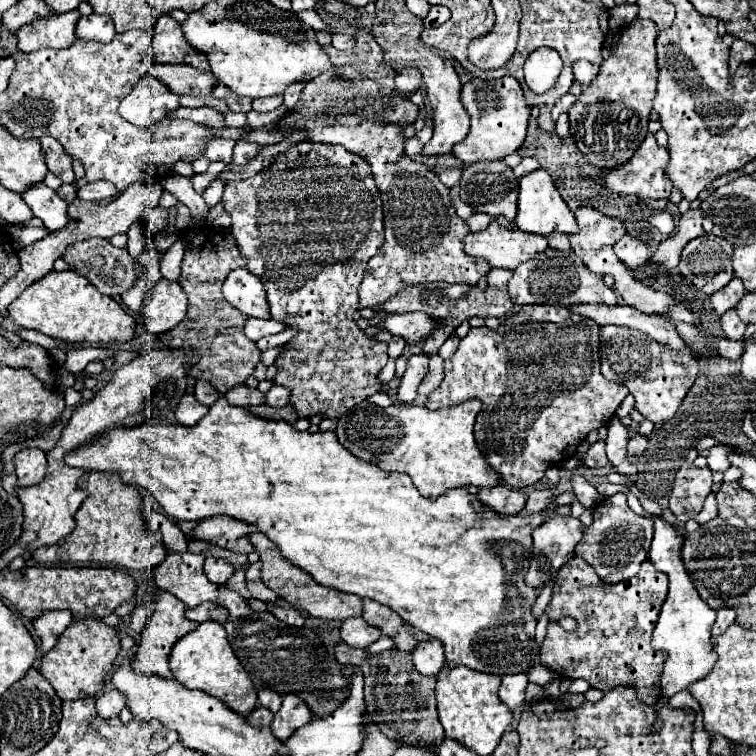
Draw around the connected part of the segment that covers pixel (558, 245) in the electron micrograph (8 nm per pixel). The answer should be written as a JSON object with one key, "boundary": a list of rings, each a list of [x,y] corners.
{"boundary":[[[551,232],[547,236],[547,242],[555,250],[565,250],[565,246],[569,246],[569,236],[567,234],[561,234],[561,232]]]}

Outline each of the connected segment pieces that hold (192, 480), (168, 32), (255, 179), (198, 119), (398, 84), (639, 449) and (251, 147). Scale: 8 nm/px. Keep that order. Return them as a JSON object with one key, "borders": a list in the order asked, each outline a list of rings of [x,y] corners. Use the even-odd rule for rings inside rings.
{"borders":[[[[221,396],[209,412],[195,424],[193,428],[179,426],[179,424],[167,424],[161,420],[153,420],[143,424],[141,428],[111,428],[107,430],[99,440],[93,440],[77,452],[71,452],[65,462],[69,466],[79,466],[85,470],[99,470],[99,472],[115,472],[121,476],[123,482],[127,484],[139,484],[147,488],[157,502],[163,508],[175,508],[173,516],[179,520],[205,520],[217,514],[227,514],[231,518],[243,520],[247,524],[253,524],[257,530],[261,530],[281,552],[285,560],[291,564],[299,566],[307,574],[311,574],[319,584],[347,592],[347,594],[357,594],[361,598],[371,598],[379,604],[389,606],[395,610],[403,620],[411,622],[415,628],[421,632],[427,632],[433,638],[439,638],[445,646],[445,660],[451,668],[455,666],[467,666],[477,672],[489,672],[489,674],[517,674],[517,672],[529,672],[533,666],[539,664],[539,646],[535,640],[535,626],[537,620],[533,616],[533,604],[537,600],[537,590],[529,588],[525,584],[525,574],[531,564],[531,554],[533,554],[533,538],[531,532],[543,524],[543,516],[531,516],[531,518],[519,518],[519,516],[507,516],[493,512],[479,502],[475,502],[475,496],[470,494],[466,488],[450,489],[437,496],[437,498],[427,498],[421,496],[419,490],[411,484],[411,478],[401,472],[385,472],[377,468],[371,462],[359,460],[351,456],[343,446],[337,444],[335,432],[297,432],[291,424],[287,422],[273,422],[273,420],[259,420],[259,416],[247,416],[245,408],[237,408],[227,404],[227,400]]],[[[161,14],[155,24],[155,36],[151,44],[151,54],[159,64],[173,62],[189,62],[197,68],[209,68],[209,60],[203,52],[195,52],[191,44],[185,40],[181,24],[173,20],[169,14]]],[[[313,144],[309,154],[299,156],[289,166],[277,162],[247,180],[227,182],[221,204],[233,218],[231,234],[247,260],[245,268],[259,276],[267,290],[271,320],[297,330],[297,336],[283,346],[283,354],[275,360],[277,376],[273,380],[291,392],[289,404],[297,416],[311,418],[321,414],[323,418],[339,418],[347,408],[381,392],[379,372],[389,360],[387,342],[367,336],[353,320],[365,264],[377,254],[383,240],[383,210],[367,160],[343,146]]],[[[179,106],[169,114],[169,118],[185,118],[195,124],[207,126],[207,128],[221,128],[223,126],[223,114],[211,110],[211,108],[183,108]]],[[[407,68],[403,72],[397,72],[395,76],[395,88],[406,94],[419,90],[421,84],[422,75],[417,68]]],[[[641,434],[631,436],[629,446],[627,446],[627,452],[629,452],[631,456],[639,456],[639,454],[643,454],[645,448],[647,448],[647,438],[645,438],[645,436],[641,436]]],[[[243,138],[243,140],[239,140],[239,142],[235,144],[233,164],[243,166],[247,164],[249,160],[253,160],[253,158],[257,156],[257,152],[259,152],[259,146],[257,146],[255,142],[249,142],[247,138]]]]}

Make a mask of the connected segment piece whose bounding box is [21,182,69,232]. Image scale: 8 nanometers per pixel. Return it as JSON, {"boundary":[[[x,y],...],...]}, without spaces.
{"boundary":[[[43,182],[31,184],[31,188],[27,188],[21,196],[29,204],[33,214],[43,220],[47,230],[53,232],[67,224],[67,220],[69,220],[67,202],[63,198],[59,198],[59,194],[55,190],[51,190],[49,186],[45,186]]]}

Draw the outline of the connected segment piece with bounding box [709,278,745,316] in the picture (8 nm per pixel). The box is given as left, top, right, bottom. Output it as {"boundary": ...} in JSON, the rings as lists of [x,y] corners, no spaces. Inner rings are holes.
{"boundary":[[[733,278],[725,288],[721,288],[719,292],[715,292],[709,302],[711,302],[711,310],[719,316],[723,316],[723,312],[731,310],[745,294],[745,288],[743,288],[743,282],[739,282],[737,278]]]}

